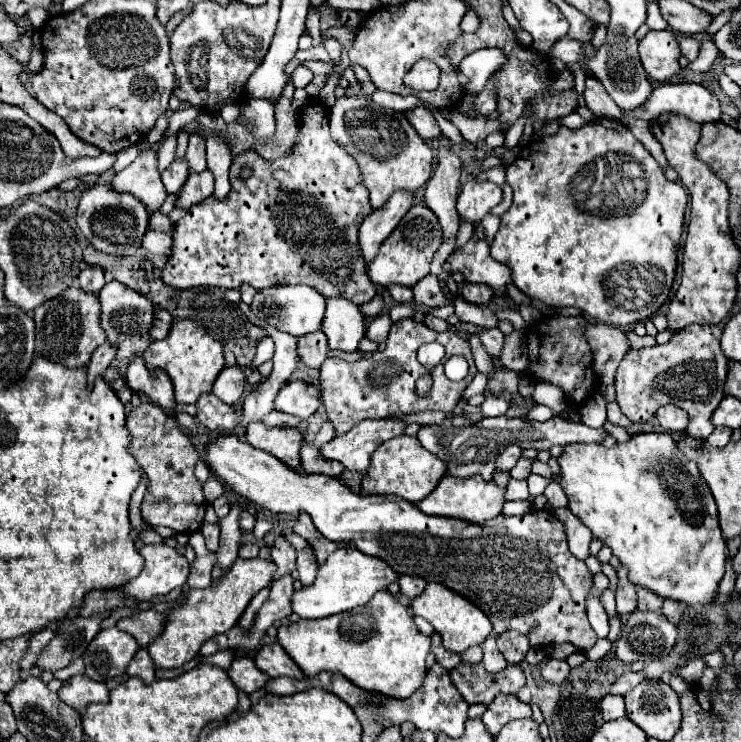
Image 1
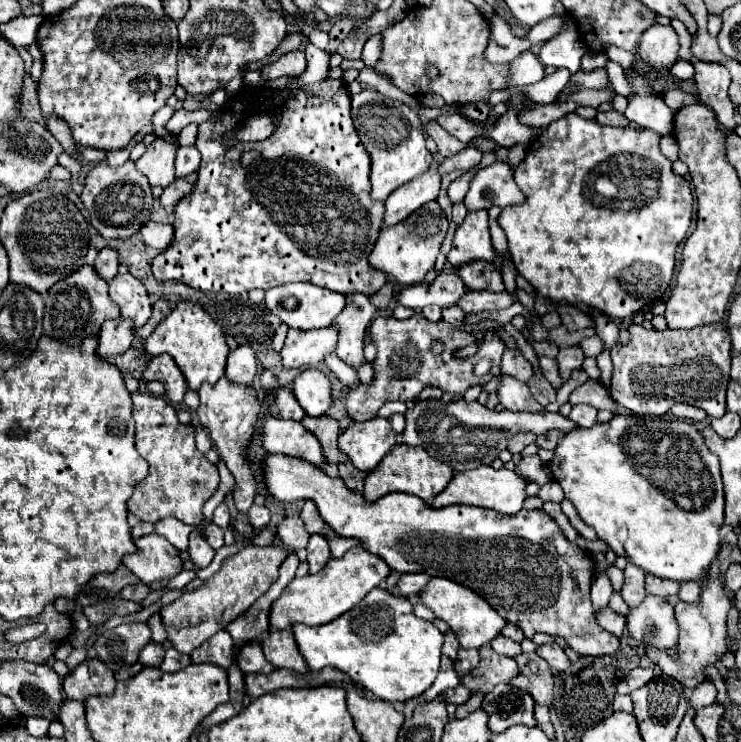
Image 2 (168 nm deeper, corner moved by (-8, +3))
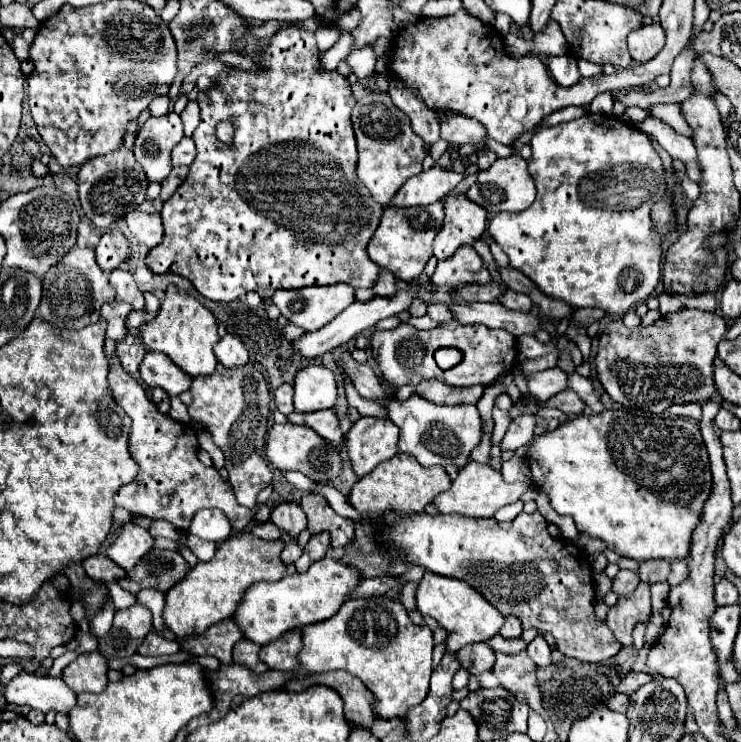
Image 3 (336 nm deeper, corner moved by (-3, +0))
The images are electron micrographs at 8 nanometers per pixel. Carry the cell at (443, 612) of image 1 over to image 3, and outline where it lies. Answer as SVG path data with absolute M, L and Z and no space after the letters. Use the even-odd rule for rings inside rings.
M425 571L423 579L419 581L417 611L433 617L441 627L445 627L445 631L449 635L447 651L451 651L451 653L455 653L461 647L471 645L471 643L489 641L491 637L495 637L499 633L503 619L505 619L491 603L487 603L483 597L479 597L479 593L475 593L475 589L469 587L467 583L463 583L459 579L447 579L443 575L435 575L431 571Z

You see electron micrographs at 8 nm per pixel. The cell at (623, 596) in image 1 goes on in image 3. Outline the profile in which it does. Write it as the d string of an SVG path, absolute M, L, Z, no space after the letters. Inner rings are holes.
M621 569L617 573L617 577L613 579L613 591L617 595L623 595L623 597L631 595L637 585L639 585L639 577L635 571L629 571L629 569Z

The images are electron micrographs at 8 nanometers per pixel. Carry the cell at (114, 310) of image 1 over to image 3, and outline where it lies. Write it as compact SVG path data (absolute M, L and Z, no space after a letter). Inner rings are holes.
M115 269L115 271L111 271L109 281L111 281L113 289L117 291L117 299L119 301L131 303L131 307L135 311L143 309L143 293L137 289L137 285L135 285L135 281L133 281L133 277L131 277L129 271Z

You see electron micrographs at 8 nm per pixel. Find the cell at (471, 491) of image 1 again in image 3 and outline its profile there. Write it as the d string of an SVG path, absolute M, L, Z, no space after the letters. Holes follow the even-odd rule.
M471 461L453 479L451 489L433 499L433 505L437 507L439 513L459 513L465 517L493 517L497 509L519 501L519 497L525 493L525 489L529 489L525 483L519 483L519 481L517 483L505 483L501 473L495 471L493 467Z

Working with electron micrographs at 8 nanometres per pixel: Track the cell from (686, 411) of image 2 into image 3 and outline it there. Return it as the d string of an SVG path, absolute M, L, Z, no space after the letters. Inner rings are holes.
M685 403L685 405L671 405L669 407L671 415L677 417L691 417L691 419L701 419L701 405L699 403Z

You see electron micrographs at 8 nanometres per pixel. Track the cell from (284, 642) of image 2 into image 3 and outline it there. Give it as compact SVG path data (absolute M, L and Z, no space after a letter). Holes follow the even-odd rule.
M291 629L283 633L279 639L267 643L259 651L259 659L267 663L269 669L277 671L295 671L297 669L297 655L301 651L301 631Z

